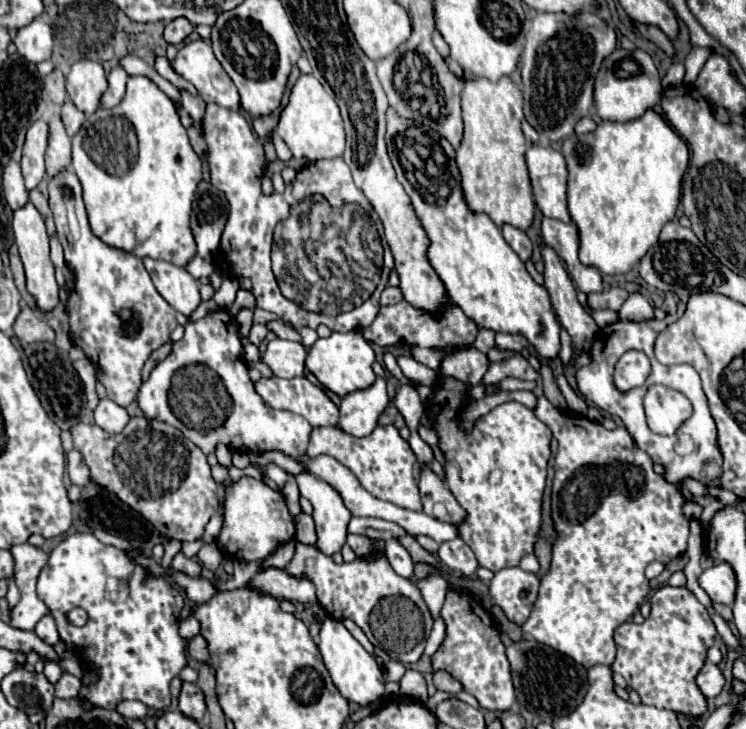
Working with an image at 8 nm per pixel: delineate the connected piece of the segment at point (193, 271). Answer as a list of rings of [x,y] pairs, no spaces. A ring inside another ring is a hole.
[[[194,255],[186,265],[184,269],[194,277],[194,279],[202,279],[202,277],[208,277],[212,273],[212,261],[206,261],[198,255]]]

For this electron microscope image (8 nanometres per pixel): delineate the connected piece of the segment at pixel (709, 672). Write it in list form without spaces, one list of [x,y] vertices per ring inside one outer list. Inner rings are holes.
[[[706,663],[696,677],[696,685],[698,685],[698,689],[702,691],[704,697],[716,697],[722,691],[724,683],[726,681],[724,681],[720,669],[714,663]]]

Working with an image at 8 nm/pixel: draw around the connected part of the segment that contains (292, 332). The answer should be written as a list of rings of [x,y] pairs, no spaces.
[[[280,319],[266,323],[266,327],[268,327],[270,331],[274,331],[274,333],[276,333],[280,339],[292,339],[292,341],[300,341],[298,331],[296,331],[296,329],[292,329],[290,325],[286,325],[286,323],[284,323],[284,321],[280,321]]]

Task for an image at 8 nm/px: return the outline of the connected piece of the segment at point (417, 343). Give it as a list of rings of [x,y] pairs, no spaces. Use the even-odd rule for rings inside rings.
[[[402,299],[396,305],[380,307],[378,317],[368,329],[362,331],[362,335],[380,347],[394,347],[402,353],[410,353],[416,361],[436,371],[444,357],[452,355],[456,349],[466,349],[474,345],[478,325],[470,317],[466,317],[462,309],[452,301],[444,303],[438,313],[424,313],[424,309],[416,309],[414,305],[408,305],[408,301]]]

